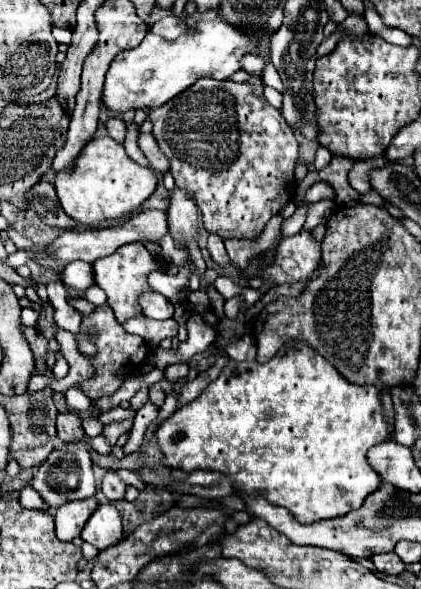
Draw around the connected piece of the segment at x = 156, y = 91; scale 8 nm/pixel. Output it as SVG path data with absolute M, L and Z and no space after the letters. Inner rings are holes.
M214 16L210 20L192 18L192 32L184 32L178 40L164 40L148 32L146 38L136 48L122 50L112 60L106 72L102 100L112 112L118 112L118 114L130 108L134 110L156 108L160 104L166 104L174 96L178 96L182 90L192 86L198 78L208 76L208 78L224 80L240 72L240 58L244 58L244 54L260 54L260 58L268 62L262 74L264 84L282 92L284 88L282 88L280 76L276 74L276 68L268 56L270 36L272 34L242 30L240 26L232 26L230 22L224 22L224 18L220 16Z

